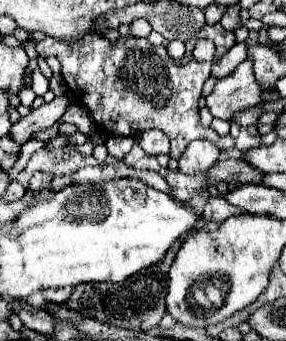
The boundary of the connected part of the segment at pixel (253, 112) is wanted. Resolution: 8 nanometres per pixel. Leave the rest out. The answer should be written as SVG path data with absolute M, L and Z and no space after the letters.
M255 106L255 108L249 108L249 110L237 112L237 116L233 116L233 120L239 122L239 126L255 126L259 116L261 116L261 108Z

